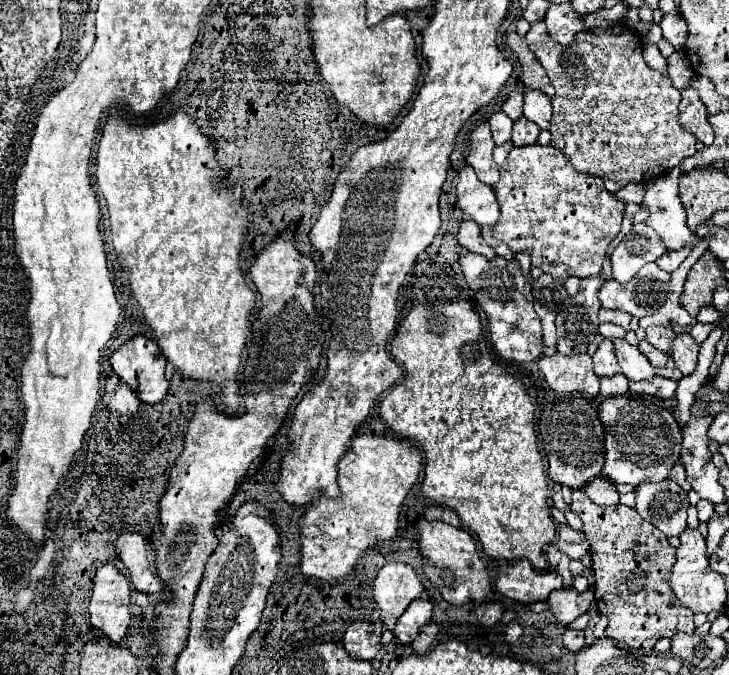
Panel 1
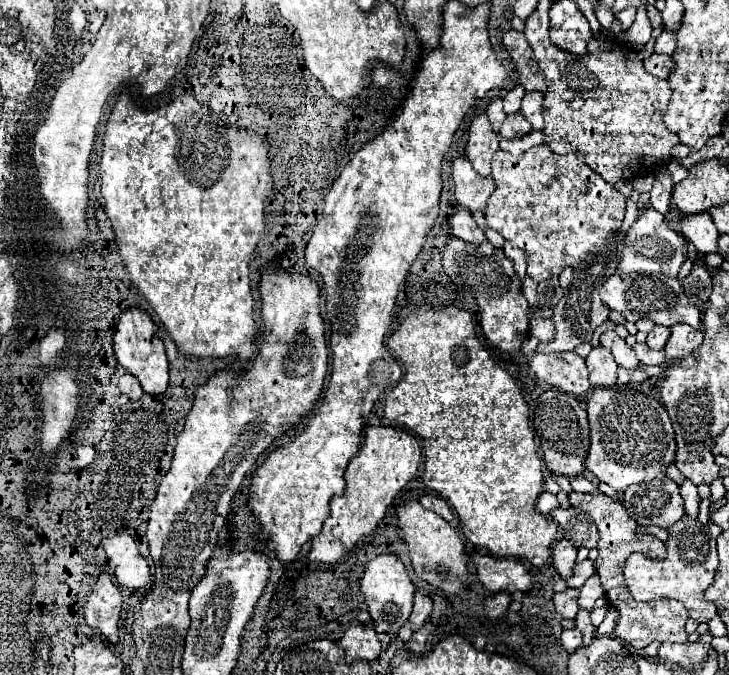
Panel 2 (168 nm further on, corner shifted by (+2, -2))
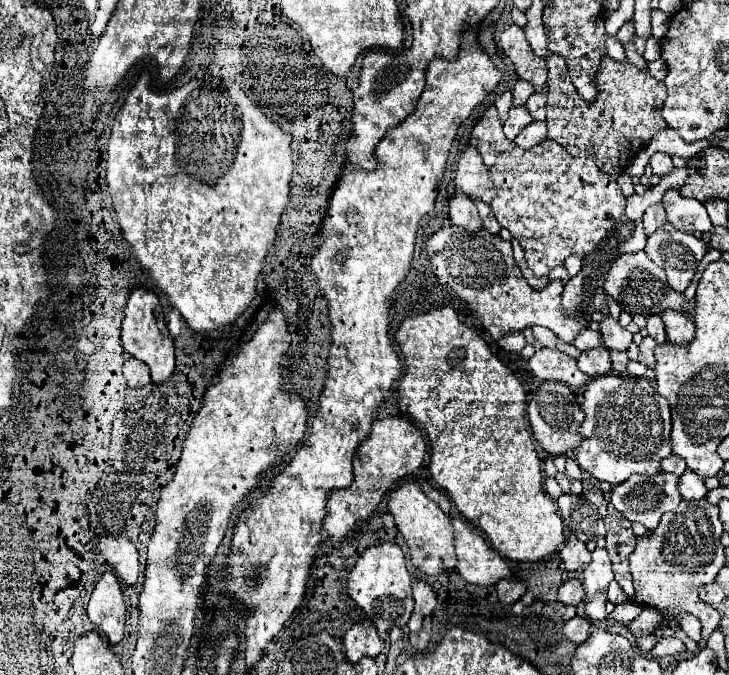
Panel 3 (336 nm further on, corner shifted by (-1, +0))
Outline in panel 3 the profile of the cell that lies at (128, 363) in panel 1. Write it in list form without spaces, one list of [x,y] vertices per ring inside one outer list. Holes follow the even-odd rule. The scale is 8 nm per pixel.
[[[134,289],[128,297],[124,309],[124,323],[122,323],[122,347],[138,361],[146,363],[150,369],[152,383],[164,383],[174,373],[174,343],[168,335],[168,327],[164,321],[162,307],[158,297],[146,289]]]

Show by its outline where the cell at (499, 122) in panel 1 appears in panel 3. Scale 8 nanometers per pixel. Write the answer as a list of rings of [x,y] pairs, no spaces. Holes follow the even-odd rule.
[[[506,91],[506,93],[502,93],[498,99],[496,99],[496,109],[498,109],[498,115],[500,115],[500,119],[502,121],[506,121],[506,117],[508,117],[508,111],[510,111],[510,107],[512,107],[512,93],[510,91]]]

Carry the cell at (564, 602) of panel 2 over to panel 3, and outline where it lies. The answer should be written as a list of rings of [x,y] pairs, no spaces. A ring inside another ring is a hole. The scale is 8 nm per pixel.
[[[570,579],[566,583],[560,585],[558,589],[558,601],[562,605],[578,605],[580,601],[584,599],[584,587],[582,587],[582,581],[578,579]]]

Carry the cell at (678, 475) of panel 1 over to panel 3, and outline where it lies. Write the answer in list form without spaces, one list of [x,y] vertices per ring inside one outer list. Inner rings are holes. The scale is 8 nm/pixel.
[[[670,455],[668,459],[662,461],[662,471],[674,473],[674,475],[680,477],[680,475],[686,471],[686,463],[684,463],[684,459],[680,459],[680,457],[676,457],[676,455]]]

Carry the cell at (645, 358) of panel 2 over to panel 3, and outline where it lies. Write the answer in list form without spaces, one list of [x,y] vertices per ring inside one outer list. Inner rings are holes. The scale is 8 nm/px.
[[[644,337],[642,343],[640,343],[640,353],[638,353],[638,361],[648,365],[648,367],[654,367],[656,365],[656,359],[654,359],[654,347],[656,347],[656,341],[652,337]]]

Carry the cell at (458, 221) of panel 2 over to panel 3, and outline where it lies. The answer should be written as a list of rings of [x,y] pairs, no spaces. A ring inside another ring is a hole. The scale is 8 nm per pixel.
[[[464,195],[452,197],[448,215],[450,215],[450,221],[454,225],[464,227],[466,231],[480,231],[482,229],[478,209],[476,209],[476,205],[474,205],[474,201],[470,197],[464,197]]]

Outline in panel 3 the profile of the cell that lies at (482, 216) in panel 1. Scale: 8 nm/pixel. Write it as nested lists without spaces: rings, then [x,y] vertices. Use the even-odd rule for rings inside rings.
[[[468,147],[456,165],[456,187],[468,195],[470,199],[482,199],[490,203],[494,197],[494,183],[490,179],[490,171],[484,165],[480,153]]]

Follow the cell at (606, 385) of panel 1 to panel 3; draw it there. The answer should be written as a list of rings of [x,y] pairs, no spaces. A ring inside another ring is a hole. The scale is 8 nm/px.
[[[588,349],[582,351],[582,355],[578,357],[578,367],[590,375],[590,377],[598,377],[598,375],[608,375],[612,373],[612,361],[610,361],[610,351],[608,349]]]

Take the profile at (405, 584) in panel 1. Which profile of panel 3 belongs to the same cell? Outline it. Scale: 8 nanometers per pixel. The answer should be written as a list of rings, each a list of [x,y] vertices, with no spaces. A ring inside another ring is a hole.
[[[382,543],[366,549],[348,577],[348,595],[366,611],[382,639],[388,639],[392,627],[406,627],[414,609],[412,577],[404,563],[404,553],[396,543]]]

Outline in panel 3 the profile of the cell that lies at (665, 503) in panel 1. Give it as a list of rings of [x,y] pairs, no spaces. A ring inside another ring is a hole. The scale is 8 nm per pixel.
[[[660,473],[656,477],[630,477],[622,485],[612,487],[612,505],[630,521],[638,521],[648,529],[656,529],[664,513],[674,511],[680,505],[682,497],[678,493],[678,477],[674,473]]]

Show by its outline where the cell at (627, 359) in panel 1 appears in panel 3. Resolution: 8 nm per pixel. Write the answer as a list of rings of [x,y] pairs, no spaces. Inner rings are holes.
[[[606,317],[600,321],[600,333],[604,339],[604,345],[614,351],[628,351],[632,343],[632,333],[628,333],[616,319]]]

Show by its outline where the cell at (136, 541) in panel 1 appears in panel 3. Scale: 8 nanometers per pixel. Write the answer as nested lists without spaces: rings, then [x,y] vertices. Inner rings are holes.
[[[105,535],[100,539],[100,553],[104,557],[110,557],[110,565],[114,573],[126,583],[134,585],[140,575],[140,561],[138,561],[138,549],[124,536]]]

